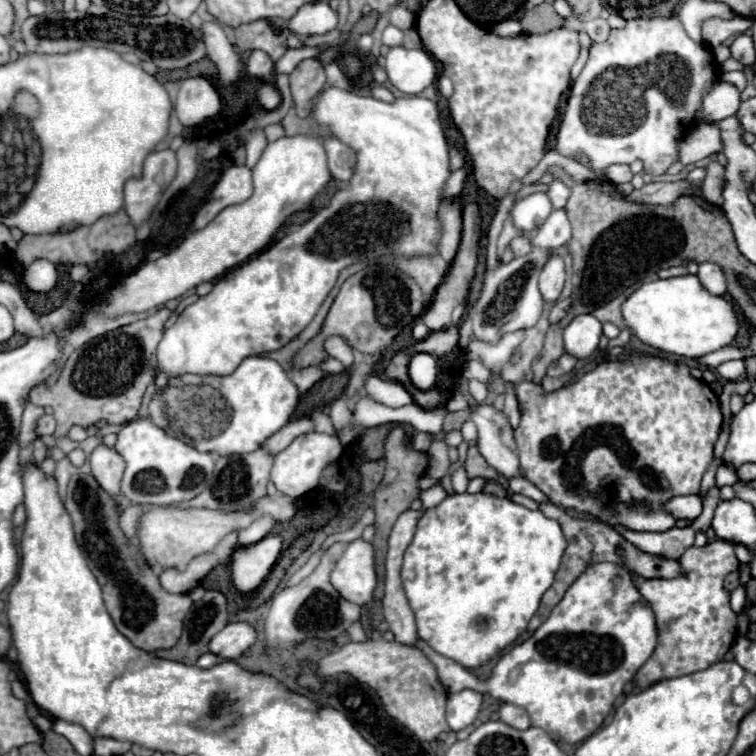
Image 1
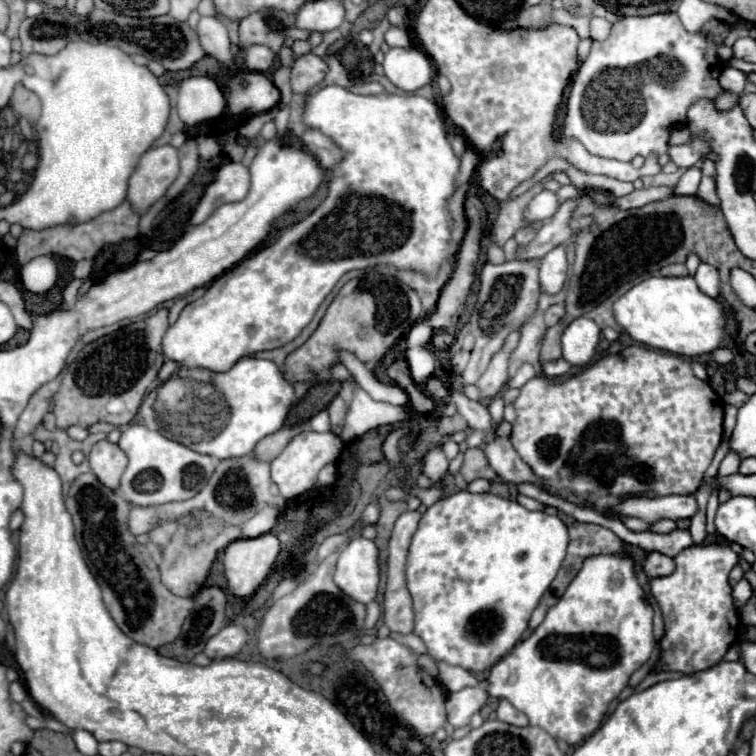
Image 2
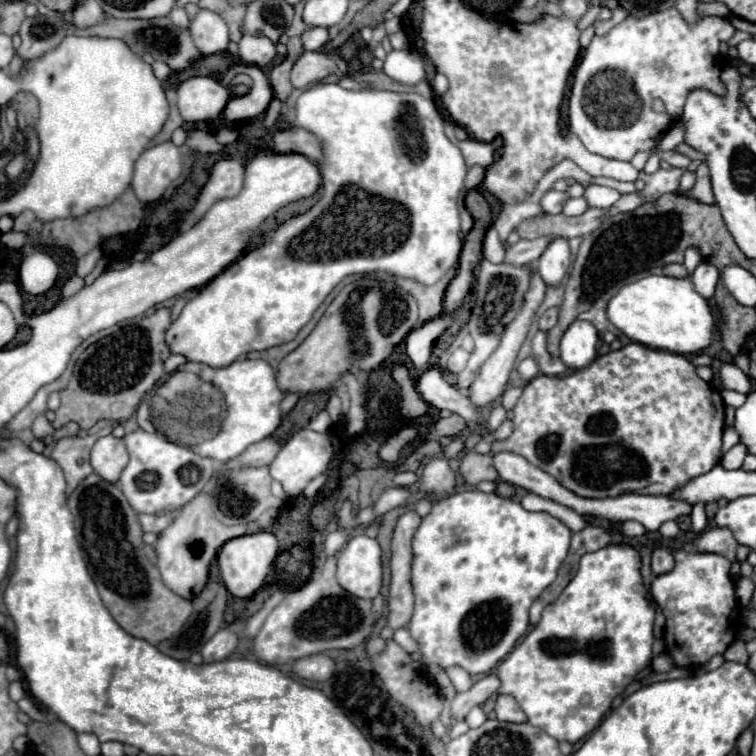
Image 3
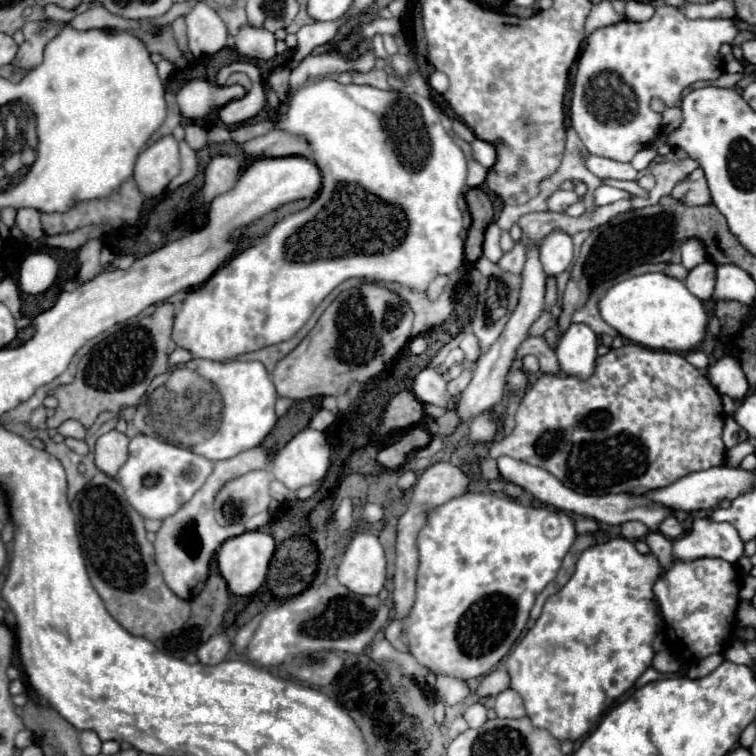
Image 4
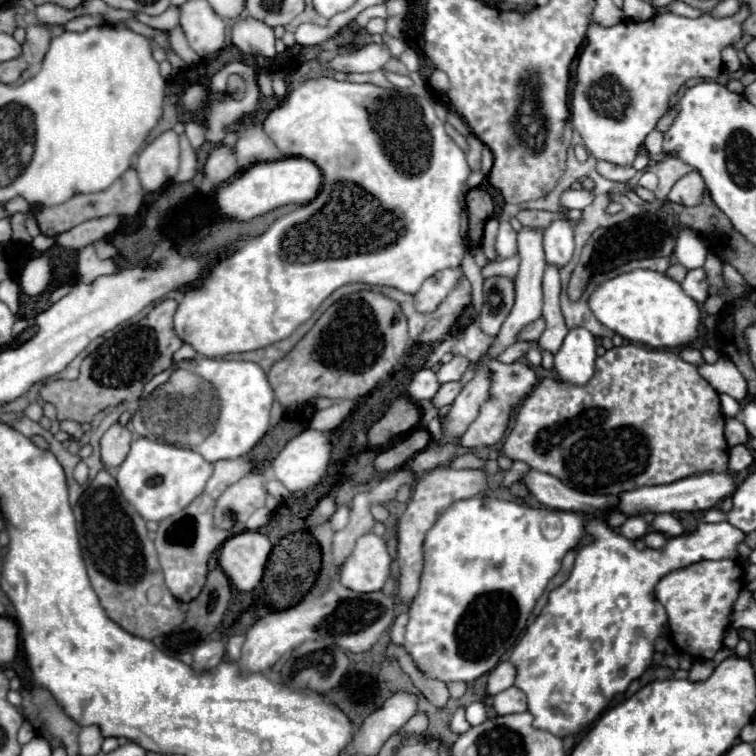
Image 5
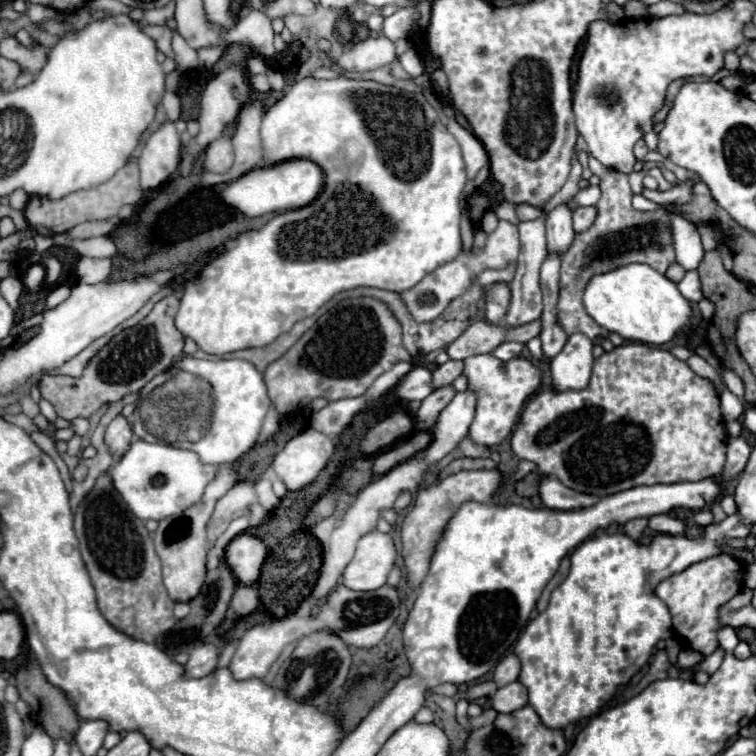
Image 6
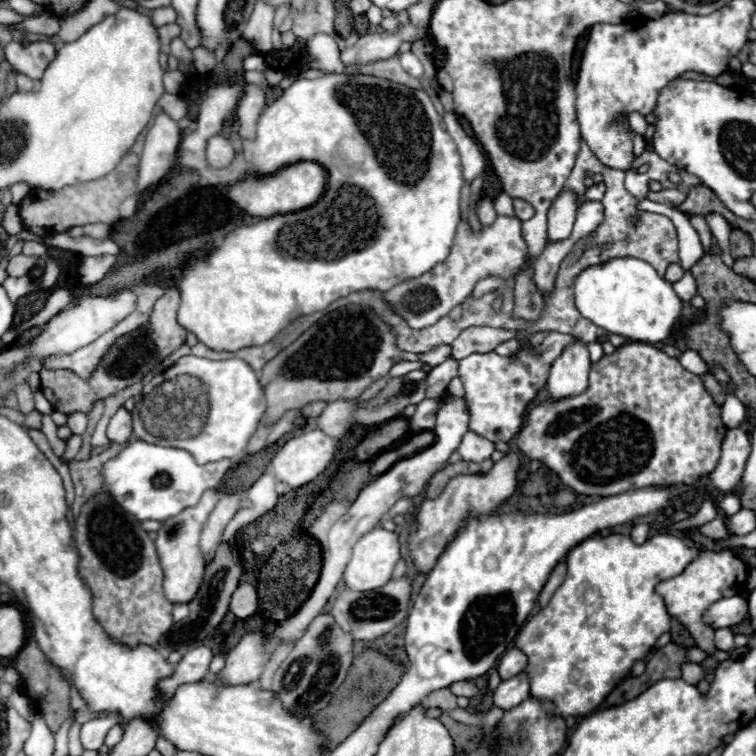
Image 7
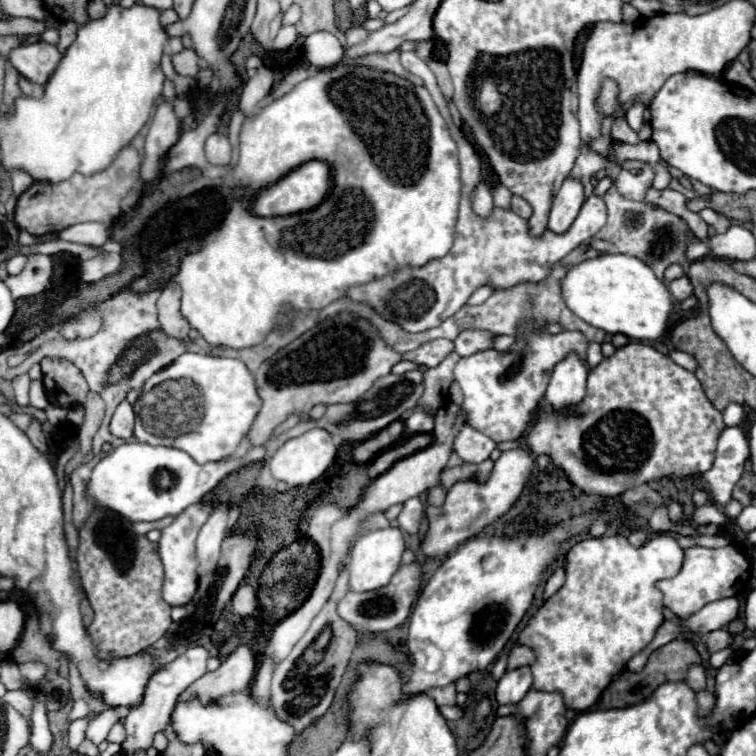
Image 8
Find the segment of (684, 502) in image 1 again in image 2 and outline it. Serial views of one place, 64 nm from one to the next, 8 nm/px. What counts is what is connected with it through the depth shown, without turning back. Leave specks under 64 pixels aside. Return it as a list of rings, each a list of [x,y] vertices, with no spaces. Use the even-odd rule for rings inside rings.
[[[628,496],[620,504],[612,508],[614,514],[620,518],[636,516],[646,524],[656,524],[662,518],[678,520],[678,518],[692,518],[698,510],[694,496],[662,496],[662,498],[648,498],[648,496]]]

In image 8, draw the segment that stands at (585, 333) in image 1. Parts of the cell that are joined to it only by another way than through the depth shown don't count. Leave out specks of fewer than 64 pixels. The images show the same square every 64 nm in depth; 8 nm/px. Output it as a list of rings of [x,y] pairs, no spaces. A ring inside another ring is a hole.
[[[576,354],[556,364],[546,390],[546,400],[554,412],[562,412],[562,408],[578,404],[586,396],[586,376],[586,366]]]

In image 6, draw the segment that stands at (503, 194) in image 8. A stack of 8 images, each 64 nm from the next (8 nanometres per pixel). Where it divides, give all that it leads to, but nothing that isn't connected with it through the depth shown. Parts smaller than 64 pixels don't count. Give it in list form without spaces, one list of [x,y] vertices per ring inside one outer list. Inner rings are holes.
[[[508,200],[500,202],[500,204],[494,208],[494,212],[496,212],[496,216],[498,216],[498,218],[502,218],[502,220],[508,220],[508,222],[512,222],[512,224],[520,224],[520,220],[516,218],[514,204],[510,204]]]

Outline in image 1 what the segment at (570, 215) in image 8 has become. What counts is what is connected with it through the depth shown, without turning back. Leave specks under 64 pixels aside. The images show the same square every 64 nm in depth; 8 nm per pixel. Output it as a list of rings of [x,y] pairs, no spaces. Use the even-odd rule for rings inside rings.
[[[552,252],[540,274],[540,292],[544,300],[556,300],[564,288],[564,280],[566,280],[564,260],[558,252]]]

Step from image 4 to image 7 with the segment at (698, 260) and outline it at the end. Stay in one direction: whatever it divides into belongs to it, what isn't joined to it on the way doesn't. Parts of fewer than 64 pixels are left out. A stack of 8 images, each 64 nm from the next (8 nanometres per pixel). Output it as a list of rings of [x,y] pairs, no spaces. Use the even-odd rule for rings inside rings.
[[[648,198],[640,202],[640,208],[642,210],[648,210],[648,212],[658,212],[658,214],[664,214],[668,218],[672,218],[676,230],[678,230],[678,242],[680,242],[680,266],[684,270],[690,270],[702,256],[704,256],[704,248],[700,244],[700,238],[698,238],[698,232],[692,228],[688,216],[676,208],[670,208],[666,204],[656,204],[656,202],[650,202]]]

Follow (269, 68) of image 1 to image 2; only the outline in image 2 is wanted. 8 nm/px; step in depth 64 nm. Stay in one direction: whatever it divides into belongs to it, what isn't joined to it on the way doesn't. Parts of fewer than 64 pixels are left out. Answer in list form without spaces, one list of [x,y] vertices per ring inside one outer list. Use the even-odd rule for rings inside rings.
[[[250,44],[244,48],[244,52],[244,64],[250,72],[266,72],[274,64],[276,54],[270,52],[270,48],[266,48],[264,44]]]

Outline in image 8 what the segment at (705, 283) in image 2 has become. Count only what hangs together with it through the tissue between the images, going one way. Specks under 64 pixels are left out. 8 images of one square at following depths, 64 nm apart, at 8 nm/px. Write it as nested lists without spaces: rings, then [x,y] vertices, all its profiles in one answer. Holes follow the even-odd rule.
[[[682,276],[682,278],[678,278],[678,280],[672,280],[670,284],[668,284],[668,288],[670,288],[670,294],[672,294],[672,298],[674,300],[686,300],[688,296],[692,296],[692,284],[690,284],[690,280],[688,280],[688,276]]]

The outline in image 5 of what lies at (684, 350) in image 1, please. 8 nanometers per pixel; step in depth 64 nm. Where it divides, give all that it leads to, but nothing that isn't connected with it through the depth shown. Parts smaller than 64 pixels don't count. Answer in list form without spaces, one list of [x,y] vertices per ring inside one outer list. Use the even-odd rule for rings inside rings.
[[[638,268],[604,280],[588,296],[588,306],[606,328],[630,342],[640,342],[650,348],[676,348],[698,336],[698,304],[682,292],[678,282],[654,270]]]

